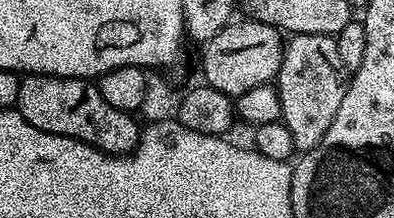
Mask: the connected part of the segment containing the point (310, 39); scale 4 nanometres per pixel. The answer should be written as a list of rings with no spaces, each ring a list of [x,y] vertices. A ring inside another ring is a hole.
[[[295,34],[284,43],[281,51],[281,67],[275,79],[277,95],[281,101],[281,122],[291,132],[294,151],[313,150],[327,136],[327,128],[331,128],[331,120],[339,112],[339,104],[343,104],[343,96],[349,87],[350,71],[343,68],[339,60],[339,48],[336,37],[328,34]]]

